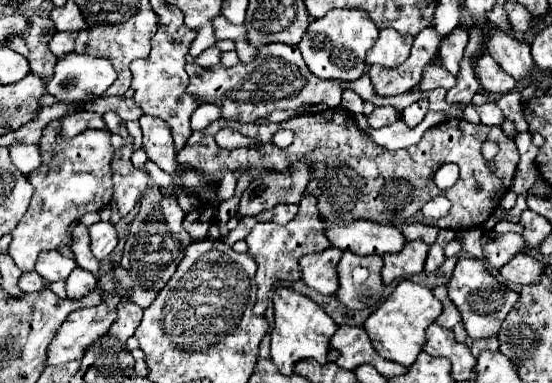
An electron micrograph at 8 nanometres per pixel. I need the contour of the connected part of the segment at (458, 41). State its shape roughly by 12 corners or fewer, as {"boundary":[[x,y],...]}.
{"boundary":[[455,27],[441,43],[443,67],[457,75],[467,29]]}

